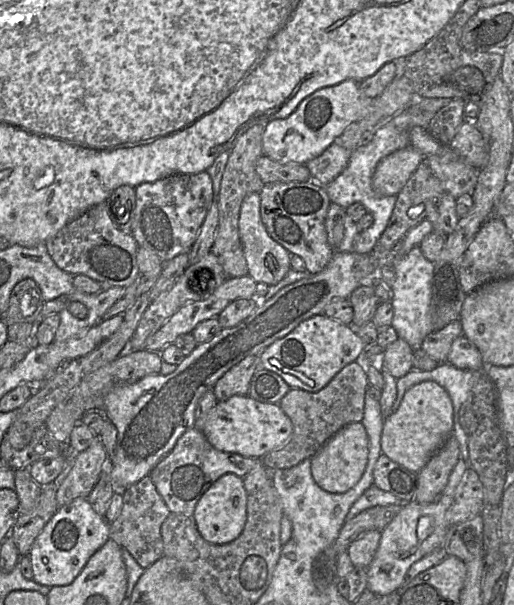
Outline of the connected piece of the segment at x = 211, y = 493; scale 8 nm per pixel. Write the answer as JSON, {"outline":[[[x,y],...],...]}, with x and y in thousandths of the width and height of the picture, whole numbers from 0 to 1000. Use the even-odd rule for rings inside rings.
{"outline":[[[451,782],[436,783],[412,798],[387,825],[375,850],[393,889],[418,901],[455,894],[469,883],[479,864],[481,821],[473,790]]]}

